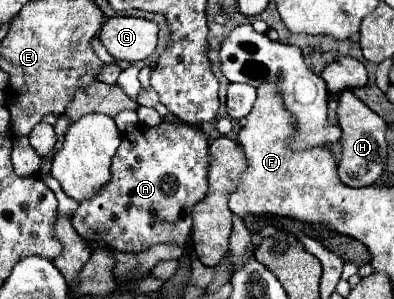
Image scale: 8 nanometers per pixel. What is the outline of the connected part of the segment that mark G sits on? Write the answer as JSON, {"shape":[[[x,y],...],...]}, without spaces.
{"shape":[[[110,17],[98,37],[116,59],[134,63],[154,53],[158,23],[140,17]]]}

